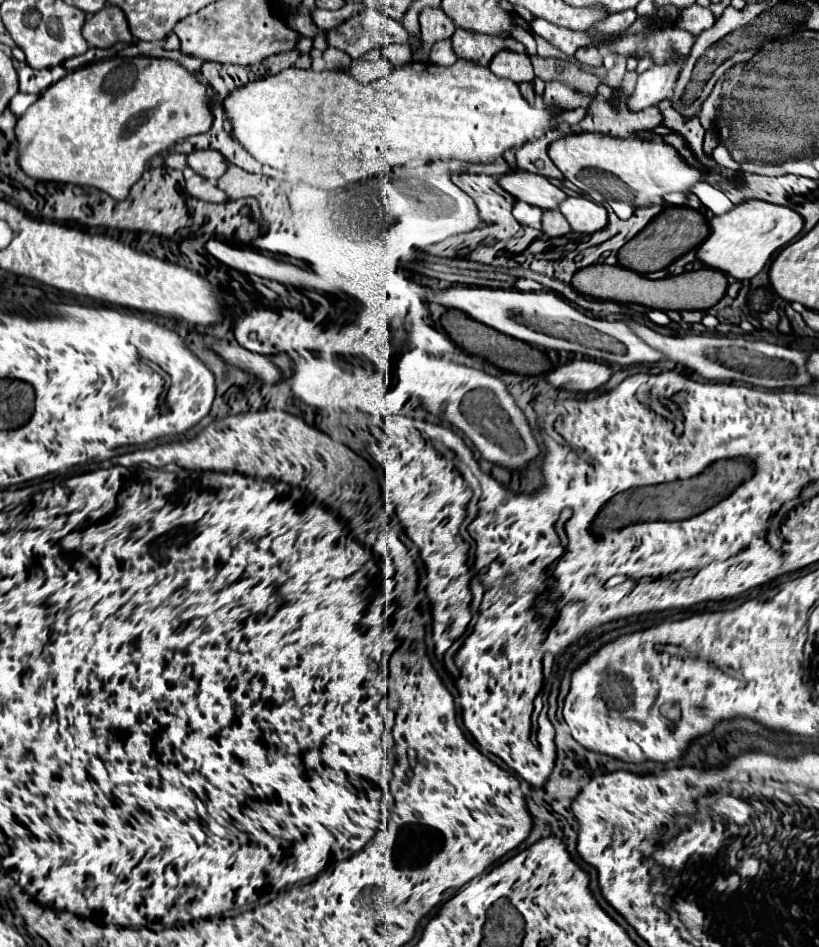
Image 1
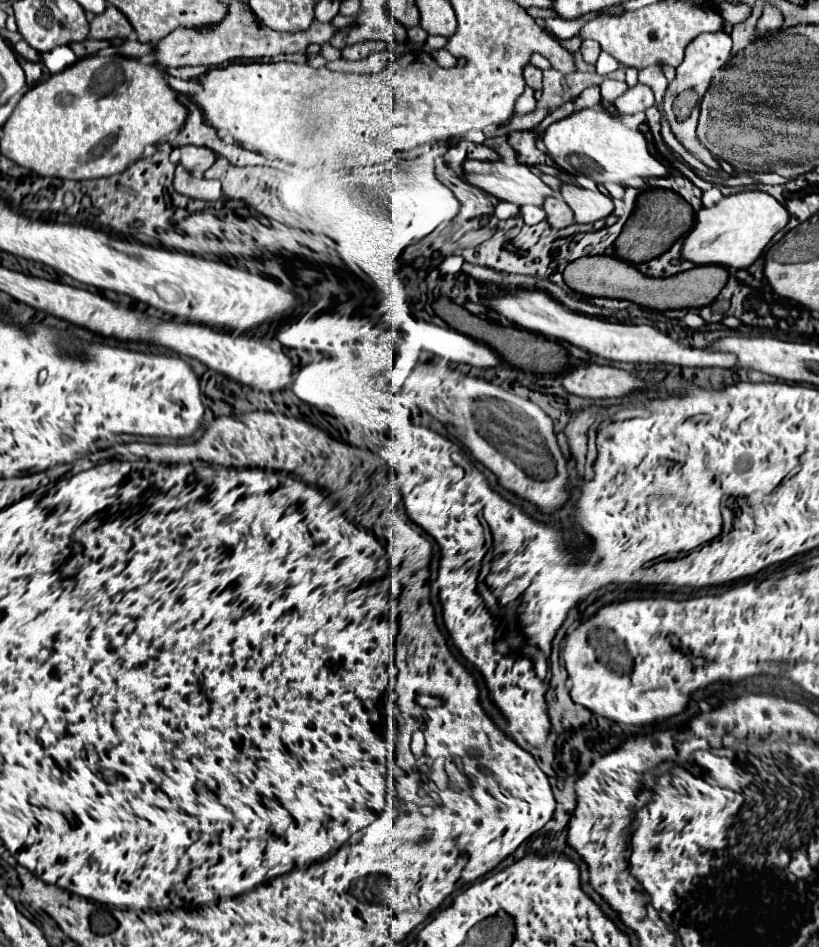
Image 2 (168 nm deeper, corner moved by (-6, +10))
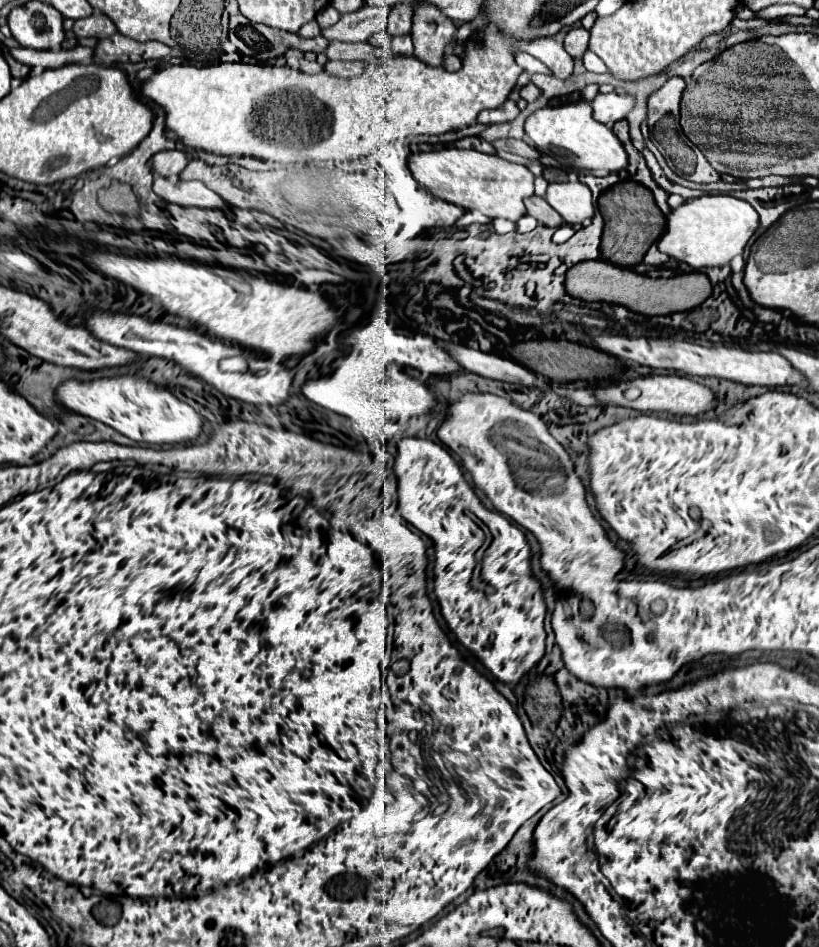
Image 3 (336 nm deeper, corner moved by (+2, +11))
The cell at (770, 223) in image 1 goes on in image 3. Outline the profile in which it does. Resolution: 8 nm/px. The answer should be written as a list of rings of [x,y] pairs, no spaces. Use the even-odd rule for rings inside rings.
[[[725,194],[685,200],[685,204],[673,208],[665,218],[667,226],[657,240],[657,248],[691,268],[727,266],[735,256],[743,254],[745,244],[759,226],[759,216],[749,202]]]

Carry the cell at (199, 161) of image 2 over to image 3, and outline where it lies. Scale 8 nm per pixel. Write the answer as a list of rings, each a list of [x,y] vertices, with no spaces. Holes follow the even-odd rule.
[[[167,150],[167,152],[157,152],[151,156],[151,168],[153,172],[171,178],[179,176],[181,170],[187,166],[187,154],[181,150]]]

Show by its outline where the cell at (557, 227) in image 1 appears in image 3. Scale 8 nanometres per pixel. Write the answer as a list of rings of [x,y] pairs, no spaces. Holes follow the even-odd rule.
[[[539,196],[525,198],[525,208],[527,208],[527,214],[533,216],[543,226],[561,226],[563,224],[563,218],[547,204],[545,198],[539,198]]]

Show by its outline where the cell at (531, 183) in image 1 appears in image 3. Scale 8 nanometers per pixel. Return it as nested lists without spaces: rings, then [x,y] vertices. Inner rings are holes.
[[[441,148],[433,152],[419,152],[409,158],[409,170],[419,186],[433,198],[459,204],[463,210],[479,210],[487,218],[507,218],[517,222],[525,214],[523,198],[533,196],[533,174],[527,166],[511,164],[503,158],[481,154],[477,150]]]

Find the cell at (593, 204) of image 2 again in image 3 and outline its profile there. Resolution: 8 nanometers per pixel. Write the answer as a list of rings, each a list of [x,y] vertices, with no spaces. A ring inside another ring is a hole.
[[[553,182],[547,188],[545,200],[561,214],[565,224],[579,226],[595,214],[591,190],[581,182]]]

